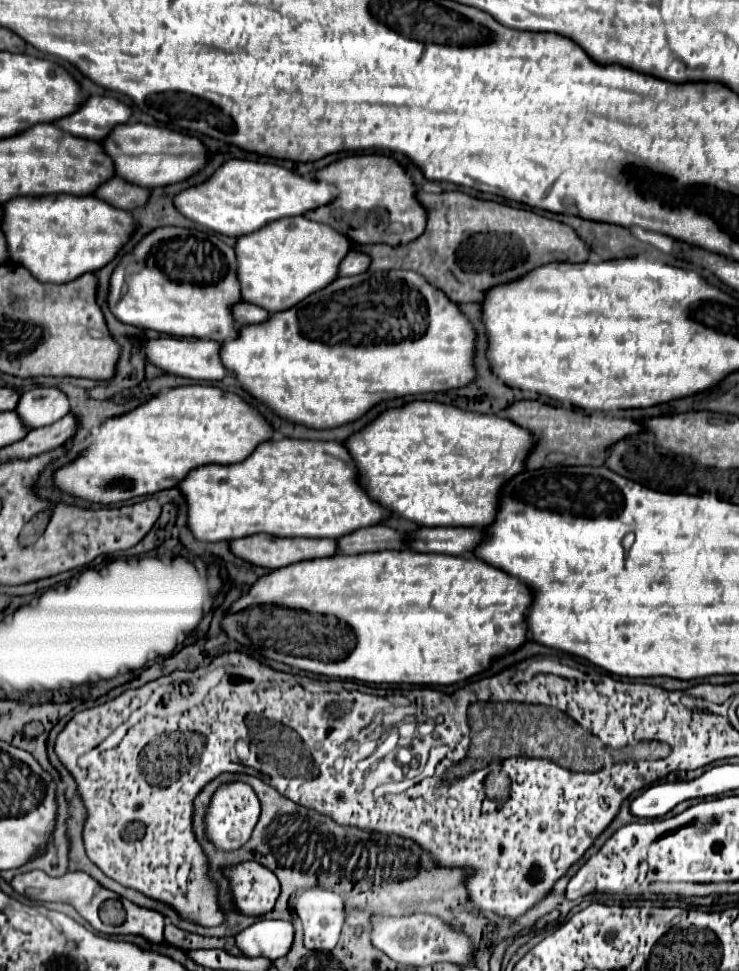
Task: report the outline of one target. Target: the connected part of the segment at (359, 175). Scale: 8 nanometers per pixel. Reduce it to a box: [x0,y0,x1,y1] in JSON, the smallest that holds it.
[305,155,427,245]

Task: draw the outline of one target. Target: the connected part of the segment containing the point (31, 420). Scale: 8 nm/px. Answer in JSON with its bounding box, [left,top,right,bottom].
[15,387,69,429]

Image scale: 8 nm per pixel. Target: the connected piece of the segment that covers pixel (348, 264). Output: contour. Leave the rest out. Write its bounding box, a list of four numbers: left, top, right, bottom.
[339,251,369,277]

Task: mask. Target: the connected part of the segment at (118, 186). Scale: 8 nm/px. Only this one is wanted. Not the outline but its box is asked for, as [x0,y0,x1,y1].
[93,177,149,211]

